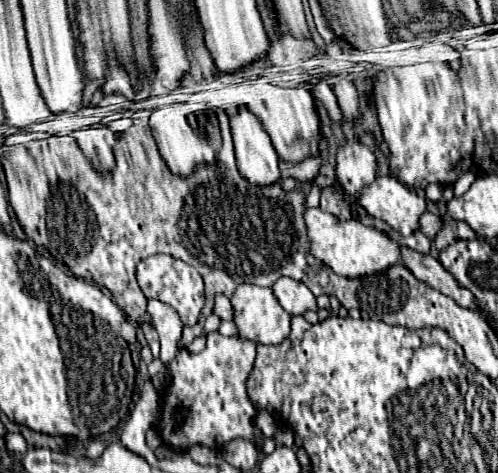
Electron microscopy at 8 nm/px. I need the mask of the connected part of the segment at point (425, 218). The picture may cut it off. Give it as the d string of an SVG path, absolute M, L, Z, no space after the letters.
M426 211L424 215L422 215L422 219L420 219L420 229L424 231L424 235L428 237L428 239L432 239L440 229L442 229L442 217L440 215L434 215L434 213L430 213L430 211Z

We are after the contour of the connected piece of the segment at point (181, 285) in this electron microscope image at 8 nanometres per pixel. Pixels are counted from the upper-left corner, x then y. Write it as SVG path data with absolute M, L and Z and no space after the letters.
M160 253L156 257L146 257L136 265L136 279L138 279L138 285L140 285L142 293L148 299L164 301L166 305L176 309L178 317L182 319L185 326L196 324L198 315L200 315L202 307L204 307L204 283L202 283L200 273L192 265L180 261L180 259L172 257L172 255Z

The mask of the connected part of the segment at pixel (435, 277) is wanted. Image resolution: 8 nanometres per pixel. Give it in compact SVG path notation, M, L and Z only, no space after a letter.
M400 245L400 253L402 253L402 263L414 273L416 279L420 279L420 281L428 283L430 287L438 289L440 293L452 297L460 307L468 307L474 311L482 309L478 305L476 297L472 297L472 293L468 289L458 287L454 277L440 265L438 259L434 259L432 255L422 255L414 249L408 249L406 245Z

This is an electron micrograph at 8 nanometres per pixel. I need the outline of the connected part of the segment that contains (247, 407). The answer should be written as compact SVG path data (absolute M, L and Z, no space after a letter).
M208 333L208 345L198 355L190 355L186 349L180 349L176 359L166 365L170 371L170 387L160 409L162 439L174 449L188 449L192 445L206 445L210 449L222 449L228 441L236 437L262 443L262 433L254 425L256 407L250 403L246 395L246 377L252 371L254 357L256 357L256 343L240 339L240 337L222 337L220 333Z

